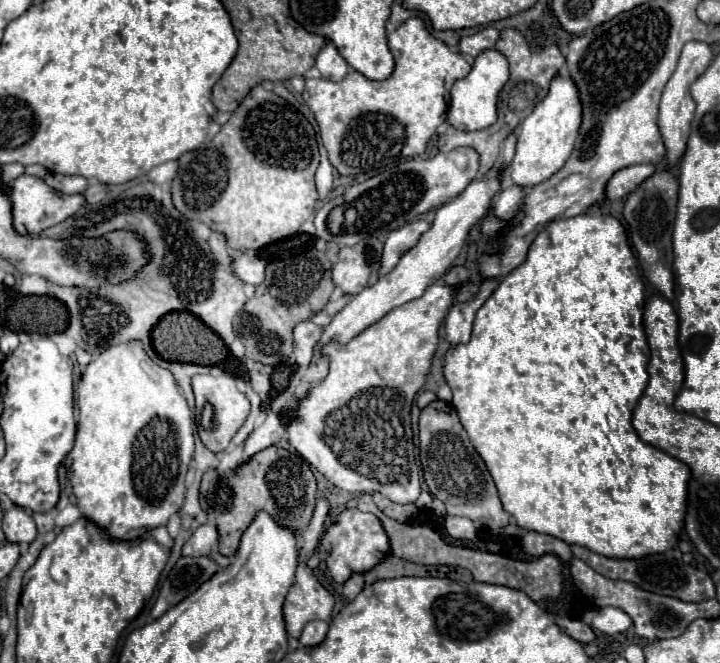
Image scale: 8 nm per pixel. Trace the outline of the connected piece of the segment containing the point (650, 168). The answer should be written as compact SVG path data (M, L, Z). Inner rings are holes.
M632 165L614 173L614 177L606 185L606 199L614 201L632 193L642 181L646 181L654 173L654 165Z

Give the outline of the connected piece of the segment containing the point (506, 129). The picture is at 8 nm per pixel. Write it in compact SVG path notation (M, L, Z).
M504 29L500 41L496 43L496 49L504 53L504 57L510 63L510 79L504 85L502 93L500 93L500 101L498 101L498 121L482 131L472 131L472 133L462 133L456 131L452 127L448 127L448 131L444 135L440 135L440 149L442 151L450 151L458 145L470 145L480 153L480 175L484 175L486 171L490 171L496 163L496 157L500 153L500 143L514 133L514 129L518 127L518 123L530 115L530 111L548 95L550 83L552 79L560 73L560 69L564 67L566 59L562 57L562 53L558 51L556 45L550 47L542 47L542 51L532 53L530 51L530 43L522 37L522 33L514 31L514 29Z

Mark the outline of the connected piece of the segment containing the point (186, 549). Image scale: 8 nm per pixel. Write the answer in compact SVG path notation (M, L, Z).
M204 523L194 531L190 541L182 547L182 555L190 557L208 555L216 545L218 545L218 529L212 523Z

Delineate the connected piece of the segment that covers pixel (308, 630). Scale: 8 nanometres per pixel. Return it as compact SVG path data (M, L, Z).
M310 621L302 631L300 643L304 647L316 647L324 641L326 633L328 633L328 623L326 621Z

